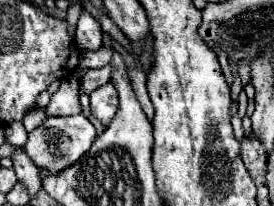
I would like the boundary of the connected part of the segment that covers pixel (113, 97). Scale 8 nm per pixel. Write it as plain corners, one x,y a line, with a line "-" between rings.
111,82
103,84
101,88
97,88
91,94
91,114
97,116
97,120
103,126
109,126
109,122
113,120
117,110
119,110
119,98
117,98
117,90

